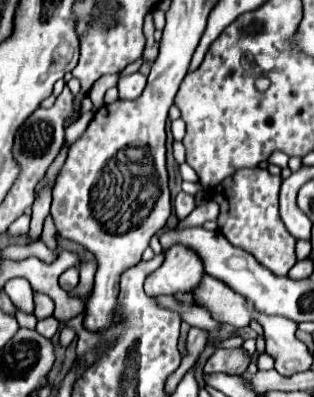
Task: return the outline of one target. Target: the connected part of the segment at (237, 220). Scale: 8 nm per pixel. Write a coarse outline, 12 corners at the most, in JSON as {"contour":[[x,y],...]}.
{"contour":[[239,169],[211,191],[219,231],[275,275],[297,263],[281,177]]}

